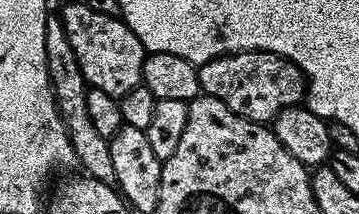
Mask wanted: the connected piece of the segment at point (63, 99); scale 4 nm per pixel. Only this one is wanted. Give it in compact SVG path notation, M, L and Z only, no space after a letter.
M51 16L45 21L43 44L47 48L47 72L53 102L57 106L63 124L69 129L71 148L75 148L79 166L85 169L82 171L90 178L100 182L115 183L115 167L111 164L109 139L99 136L98 130L91 124L87 113L87 92L91 87L83 76L83 68L79 68L79 60L75 60L71 40L67 40L67 32L63 28L60 17Z

